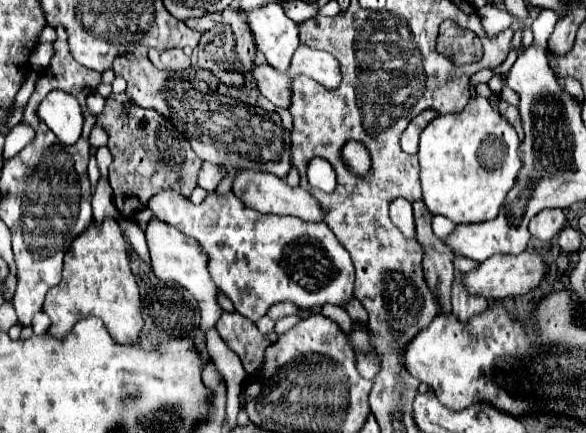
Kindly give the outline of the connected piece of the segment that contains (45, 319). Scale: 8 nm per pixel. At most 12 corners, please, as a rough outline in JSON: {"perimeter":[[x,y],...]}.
{"perimeter":[[45,312],[33,316],[33,332],[45,334],[49,328],[49,316]]}

